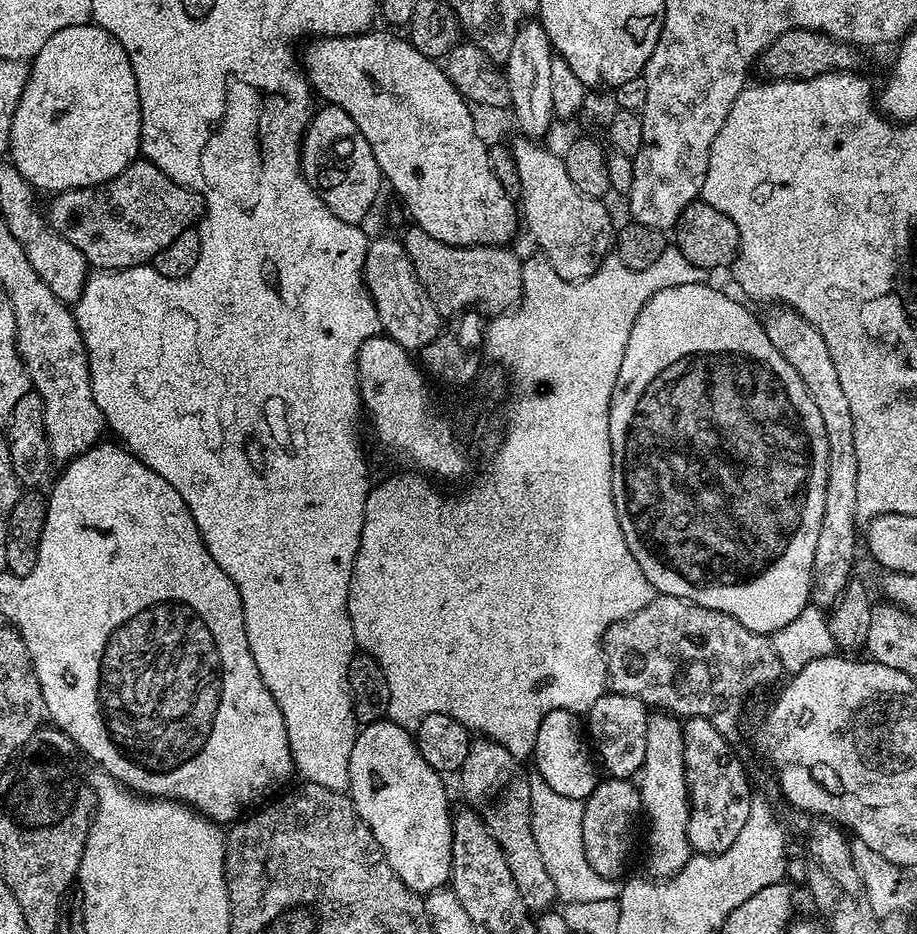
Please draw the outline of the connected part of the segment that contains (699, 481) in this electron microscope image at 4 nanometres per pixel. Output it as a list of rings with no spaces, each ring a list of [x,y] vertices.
[[[687,284],[687,285],[686,285],[686,286],[670,286],[670,287],[669,287],[669,288],[667,288],[667,289],[666,289],[666,290],[658,290],[658,294],[654,294],[654,298],[650,298],[650,302],[646,302],[646,306],[642,306],[642,310],[641,310],[641,311],[640,311],[640,313],[639,313],[639,314],[638,314],[638,318],[637,318],[637,319],[636,319],[636,321],[635,321],[635,322],[634,322],[634,330],[630,330],[630,342],[626,342],[626,354],[622,354],[622,366],[621,366],[621,367],[620,367],[620,369],[619,369],[619,370],[618,370],[618,378],[617,378],[617,379],[616,379],[616,385],[615,385],[615,386],[614,386],[614,390],[613,390],[613,391],[612,391],[612,400],[611,400],[611,402],[609,402],[609,403],[608,403],[608,405],[609,405],[609,406],[610,406],[610,450],[611,450],[611,451],[612,451],[612,493],[613,493],[613,494],[614,494],[614,506],[615,506],[615,507],[616,507],[616,513],[617,513],[617,514],[618,514],[618,522],[619,522],[619,523],[620,523],[620,525],[621,525],[621,526],[622,526],[622,538],[626,538],[626,546],[627,546],[627,547],[628,547],[628,549],[629,549],[629,550],[630,550],[630,554],[634,554],[634,562],[638,562],[638,566],[639,566],[639,567],[640,567],[640,569],[641,569],[641,570],[642,570],[642,574],[646,574],[646,578],[647,578],[647,579],[648,579],[648,581],[650,581],[650,582],[651,582],[651,584],[652,584],[652,587],[653,587],[653,589],[655,589],[655,591],[656,591],[656,592],[657,592],[657,593],[659,593],[659,595],[661,595],[661,596],[676,596],[676,597],[677,597],[677,598],[678,598],[678,599],[679,599],[679,600],[688,600],[688,601],[690,601],[690,603],[692,603],[692,604],[697,604],[697,605],[698,605],[698,606],[702,606],[702,607],[703,607],[703,608],[709,608],[709,609],[710,609],[710,610],[718,610],[718,611],[719,611],[719,612],[721,612],[721,613],[722,613],[722,614],[728,614],[728,615],[729,615],[729,616],[730,616],[730,618],[734,618],[734,619],[735,619],[735,620],[737,620],[737,621],[738,621],[738,622],[740,622],[740,623],[741,623],[741,624],[742,624],[742,626],[746,626],[746,630],[750,630],[750,631],[751,631],[751,632],[763,632],[763,633],[765,633],[765,634],[775,634],[775,633],[778,633],[778,632],[781,632],[781,630],[783,630],[783,628],[784,628],[784,627],[786,627],[786,625],[788,625],[788,624],[789,624],[789,623],[790,623],[790,622],[794,622],[794,618],[798,618],[798,614],[802,614],[802,610],[803,610],[803,609],[804,609],[804,608],[807,608],[807,607],[809,607],[809,604],[810,604],[810,597],[811,597],[811,595],[812,595],[812,567],[813,567],[813,566],[814,566],[814,550],[815,550],[815,549],[816,549],[816,547],[817,547],[817,546],[818,546],[818,530],[819,530],[819,529],[820,529],[820,527],[821,527],[821,526],[822,526],[822,510],[823,510],[823,509],[824,509],[824,499],[825,499],[825,498],[826,498],[826,466],[827,466],[827,465],[828,465],[828,443],[827,443],[827,442],[826,442],[826,430],[825,430],[825,429],[824,429],[824,427],[823,427],[823,426],[822,426],[822,414],[818,414],[818,406],[814,406],[814,398],[810,398],[810,394],[809,394],[809,393],[808,393],[808,391],[807,391],[807,390],[806,390],[806,386],[805,386],[805,385],[804,385],[804,383],[803,383],[803,382],[802,382],[802,378],[798,378],[798,370],[794,370],[794,366],[790,366],[790,362],[786,362],[786,358],[782,358],[782,354],[778,354],[778,350],[774,350],[774,342],[770,342],[770,338],[766,338],[766,330],[765,330],[765,329],[764,329],[764,325],[763,325],[763,323],[761,323],[761,321],[760,321],[760,320],[759,320],[759,319],[757,319],[757,320],[755,320],[755,318],[754,318],[754,317],[752,317],[752,316],[751,316],[751,314],[750,314],[750,313],[748,313],[748,312],[747,312],[747,310],[746,310],[746,309],[747,309],[747,307],[745,307],[745,305],[744,305],[744,304],[739,304],[739,303],[738,303],[738,302],[730,302],[730,298],[726,298],[726,294],[722,294],[722,293],[721,293],[721,292],[719,292],[719,291],[718,291],[718,290],[714,290],[714,289],[713,289],[713,288],[712,288],[712,287],[710,287],[710,286],[709,286],[709,285],[708,285],[708,284]]]

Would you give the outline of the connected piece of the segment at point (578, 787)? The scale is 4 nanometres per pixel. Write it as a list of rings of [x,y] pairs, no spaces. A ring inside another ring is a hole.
[[[564,708],[551,711],[539,724],[532,760],[536,762],[535,771],[542,774],[543,780],[556,794],[584,801],[599,784],[598,768],[581,719]]]

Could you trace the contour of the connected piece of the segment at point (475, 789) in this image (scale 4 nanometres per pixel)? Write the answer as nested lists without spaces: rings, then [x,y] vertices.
[[[476,738],[471,741],[458,779],[464,791],[463,803],[478,813],[486,830],[490,830],[494,842],[498,842],[503,850],[506,866],[510,866],[510,874],[514,874],[514,886],[518,886],[518,894],[522,894],[522,902],[533,913],[539,914],[551,909],[558,899],[553,879],[546,872],[538,851],[538,842],[534,842],[528,772],[520,764],[523,763],[498,742]]]

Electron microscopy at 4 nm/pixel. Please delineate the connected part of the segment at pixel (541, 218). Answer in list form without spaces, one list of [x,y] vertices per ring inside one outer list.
[[[519,139],[511,141],[510,147],[518,166],[518,200],[522,205],[523,223],[524,220],[528,223],[528,232],[540,247],[537,249],[547,258],[550,266],[554,266],[558,278],[574,281],[590,278],[614,248],[612,216],[604,205],[605,201],[582,194],[582,190],[570,182],[570,174],[566,174],[566,166],[557,153],[555,156],[535,139]]]

